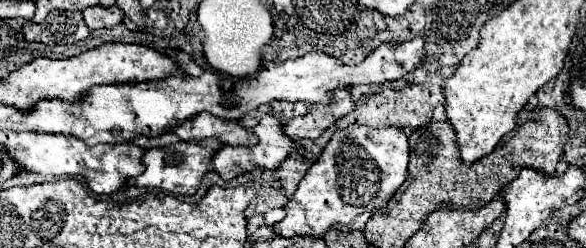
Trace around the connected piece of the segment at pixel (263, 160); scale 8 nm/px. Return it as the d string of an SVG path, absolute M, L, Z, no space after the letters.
M265 115L259 125L253 129L253 133L259 137L259 143L255 147L225 147L221 149L215 157L213 157L213 167L215 171L225 179L225 181L231 181L235 179L237 175L243 175L247 171L253 171L253 169L279 169L279 165L289 157L289 153L293 151L295 143L285 137L283 133L283 121L273 117L273 115Z

